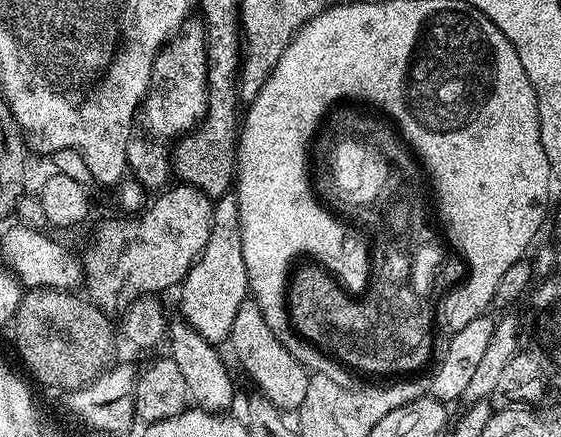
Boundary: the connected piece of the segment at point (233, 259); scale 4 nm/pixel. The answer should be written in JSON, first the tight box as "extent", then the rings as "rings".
{"extent":[179,195,250,345],"rings":[[[236,195],[220,197],[214,203],[207,246],[203,246],[199,258],[181,281],[179,291],[180,319],[192,326],[200,336],[207,338],[209,344],[224,345],[231,334],[231,326],[235,326],[235,314],[239,314],[239,306],[243,306],[243,302],[250,295],[247,262],[243,262],[243,242]]]}

